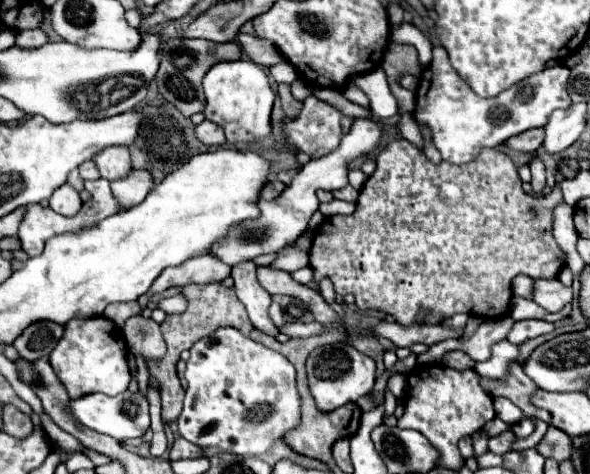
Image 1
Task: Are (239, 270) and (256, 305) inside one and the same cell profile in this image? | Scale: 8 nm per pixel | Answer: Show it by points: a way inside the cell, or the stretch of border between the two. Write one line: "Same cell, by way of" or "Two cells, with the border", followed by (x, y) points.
Same cell, by way of (247, 287)

